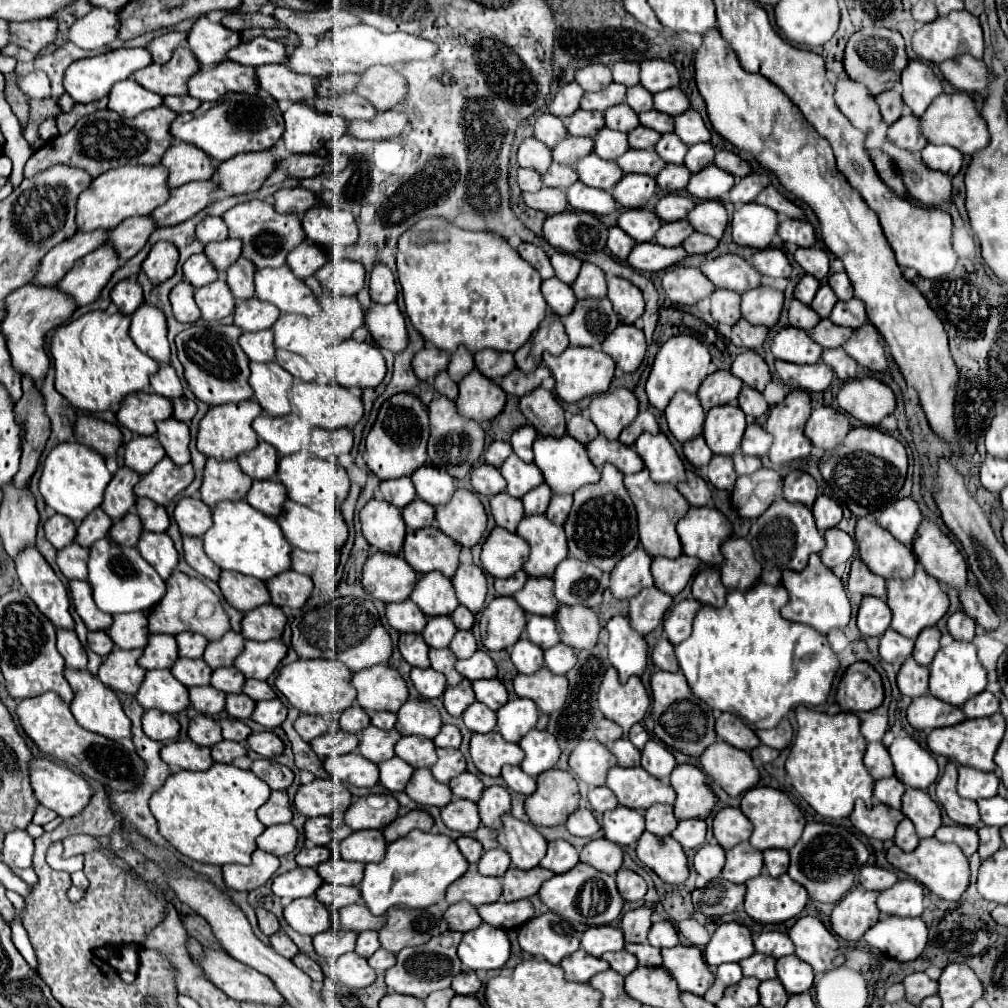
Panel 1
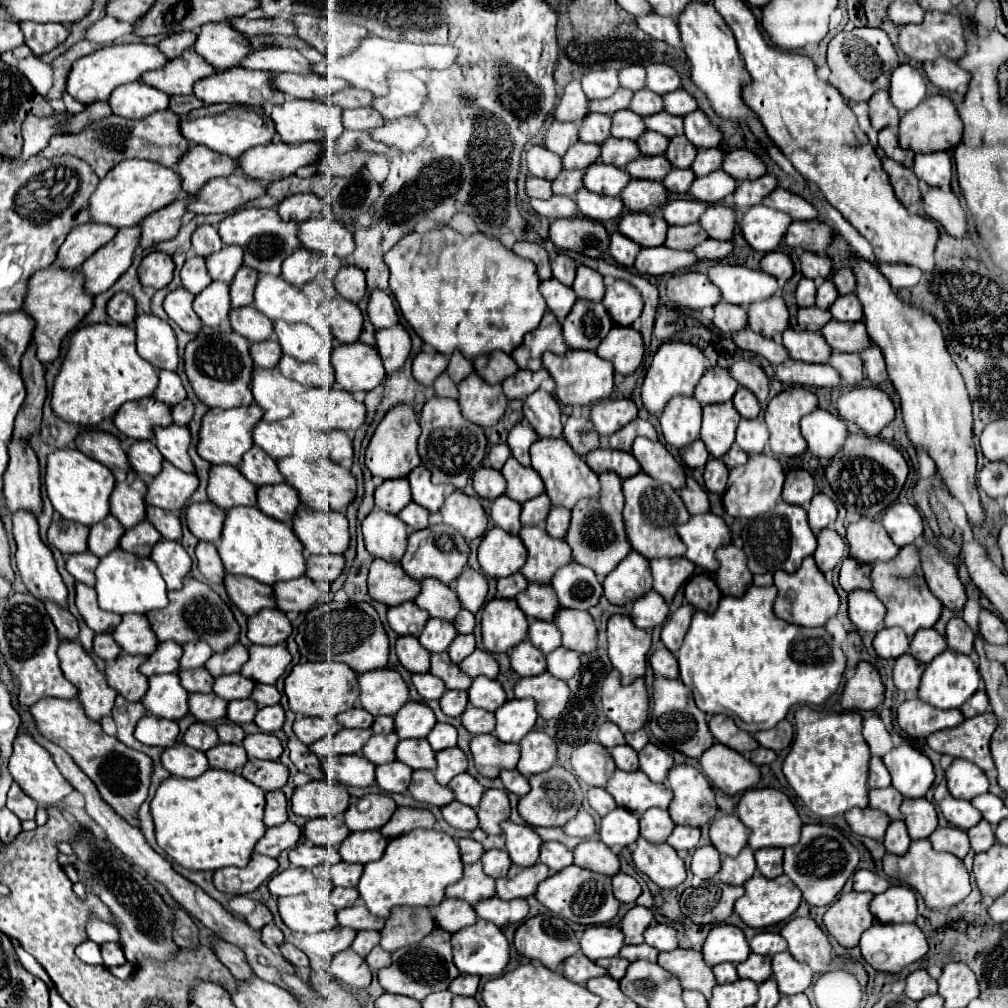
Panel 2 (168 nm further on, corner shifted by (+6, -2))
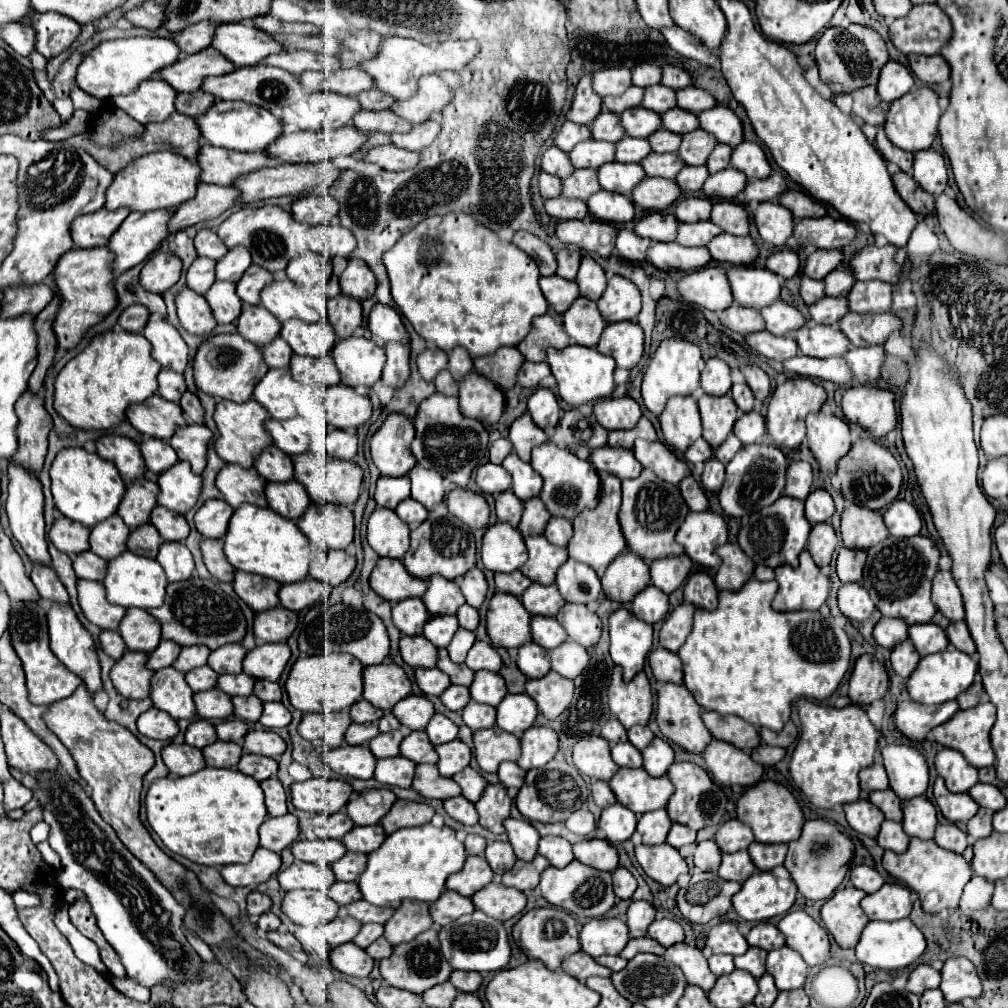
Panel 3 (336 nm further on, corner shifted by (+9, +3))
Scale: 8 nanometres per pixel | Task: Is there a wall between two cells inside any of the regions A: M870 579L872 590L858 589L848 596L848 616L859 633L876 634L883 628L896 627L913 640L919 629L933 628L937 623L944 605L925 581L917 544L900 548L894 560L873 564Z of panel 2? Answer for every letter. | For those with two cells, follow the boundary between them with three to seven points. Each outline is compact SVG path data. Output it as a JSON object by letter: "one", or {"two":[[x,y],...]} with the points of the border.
{"A":{"two":[[872,589],[874,595],[886,608],[883,619],[885,627]]}}

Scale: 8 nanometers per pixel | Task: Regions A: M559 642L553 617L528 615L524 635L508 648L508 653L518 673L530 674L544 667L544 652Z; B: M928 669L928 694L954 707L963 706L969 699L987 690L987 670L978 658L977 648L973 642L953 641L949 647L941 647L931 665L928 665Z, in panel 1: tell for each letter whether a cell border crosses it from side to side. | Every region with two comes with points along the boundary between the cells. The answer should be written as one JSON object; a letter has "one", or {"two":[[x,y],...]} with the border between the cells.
{"A":{"two":[[524,635],[532,640],[543,652]]},"B":"one"}

